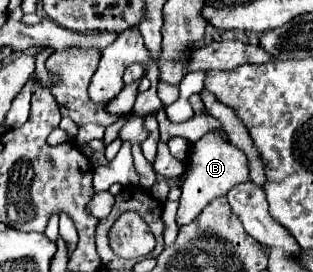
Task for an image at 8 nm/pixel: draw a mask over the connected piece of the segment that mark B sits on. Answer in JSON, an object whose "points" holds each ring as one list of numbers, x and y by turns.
{"points":[[211,129,197,143,193,143,189,163,191,163,189,175,183,185,183,193,181,193,179,209,177,209,177,217,175,217,177,225,191,223,213,197,227,195,229,189,233,189,235,185,249,181,249,167,247,167,245,153,241,149,237,149,235,145,223,141,223,137,217,129]]}

